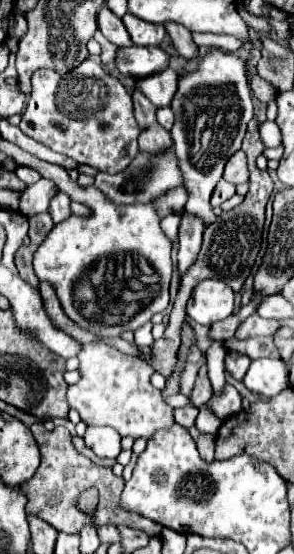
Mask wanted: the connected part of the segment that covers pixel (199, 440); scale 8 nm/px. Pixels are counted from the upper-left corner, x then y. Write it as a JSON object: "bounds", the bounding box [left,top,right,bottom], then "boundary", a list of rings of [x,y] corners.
{"bounds":[190,426,216,460],"boundary":[[[196,426],[190,428],[190,434],[192,434],[194,442],[198,444],[200,456],[202,456],[204,460],[212,460],[212,458],[214,458],[214,440],[216,440],[216,436],[214,436],[214,434],[204,434],[204,432],[200,432]]]}

